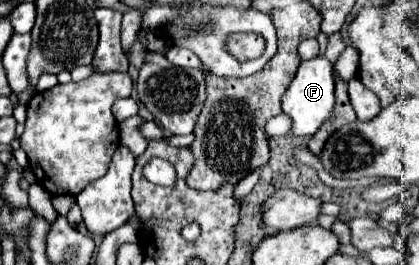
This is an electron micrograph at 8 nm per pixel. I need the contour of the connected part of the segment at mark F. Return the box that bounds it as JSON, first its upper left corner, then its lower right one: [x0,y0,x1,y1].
[283,56,335,136]

